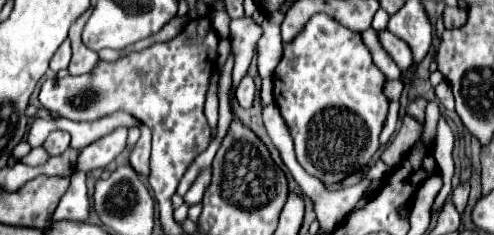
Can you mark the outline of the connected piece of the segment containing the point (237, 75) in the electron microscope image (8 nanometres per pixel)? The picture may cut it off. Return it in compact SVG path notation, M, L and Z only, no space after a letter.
M240 18L240 20L230 22L230 44L236 54L236 64L232 72L232 88L230 88L232 100L236 100L234 94L236 94L240 80L248 74L260 36L262 36L262 28L252 18Z

